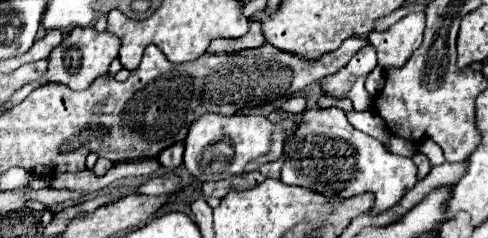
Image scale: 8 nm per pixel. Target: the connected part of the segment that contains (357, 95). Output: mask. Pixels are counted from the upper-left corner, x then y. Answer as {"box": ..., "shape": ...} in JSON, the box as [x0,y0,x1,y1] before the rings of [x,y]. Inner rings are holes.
{"box":[344,76,370,112],"shape":[[[364,76],[362,80],[354,80],[354,82],[350,84],[350,90],[348,90],[346,96],[344,96],[344,98],[348,98],[348,100],[352,102],[354,110],[360,110],[360,112],[370,108],[370,96],[368,96],[364,84],[366,84],[366,76]]]}

